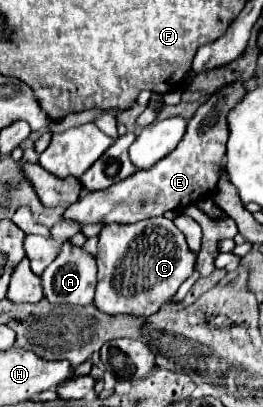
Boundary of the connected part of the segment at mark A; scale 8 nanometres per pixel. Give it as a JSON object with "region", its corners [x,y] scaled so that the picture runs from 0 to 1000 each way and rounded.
{"region":[[[247,597],[217,636],[163,666],[156,676],[163,700],[163,730],[194,749],[262,744],[262,749],[338,749],[354,740],[361,700],[369,700],[369,661],[361,661],[361,631],[323,622],[308,607],[270,607]]]}

